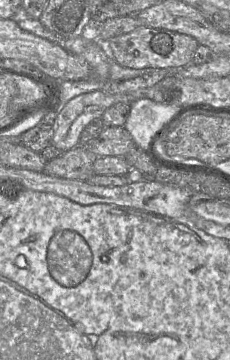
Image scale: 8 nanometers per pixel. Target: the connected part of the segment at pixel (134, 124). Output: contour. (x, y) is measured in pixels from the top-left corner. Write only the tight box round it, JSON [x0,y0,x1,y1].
[124,99,179,152]

